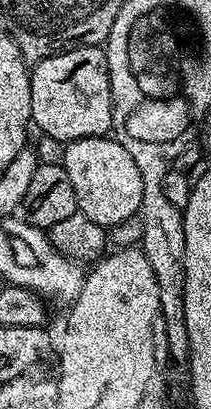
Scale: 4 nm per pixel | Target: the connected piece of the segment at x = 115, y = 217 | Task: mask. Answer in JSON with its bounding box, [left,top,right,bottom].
[61,136,143,228]

